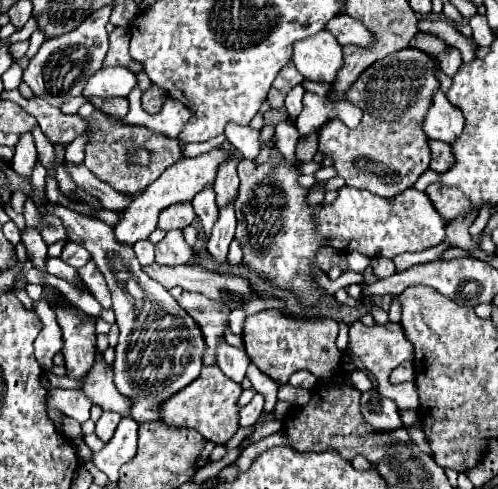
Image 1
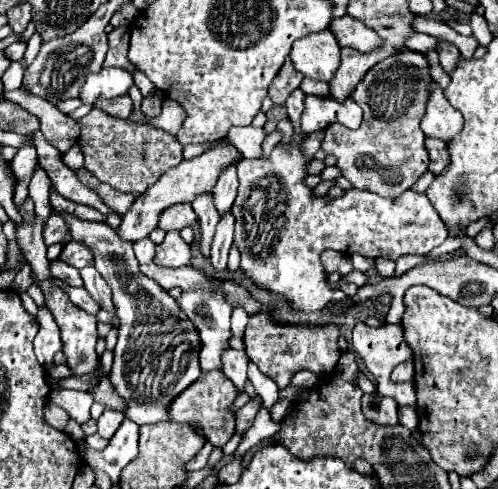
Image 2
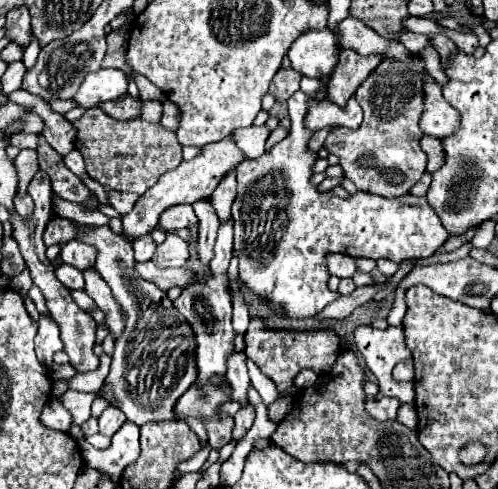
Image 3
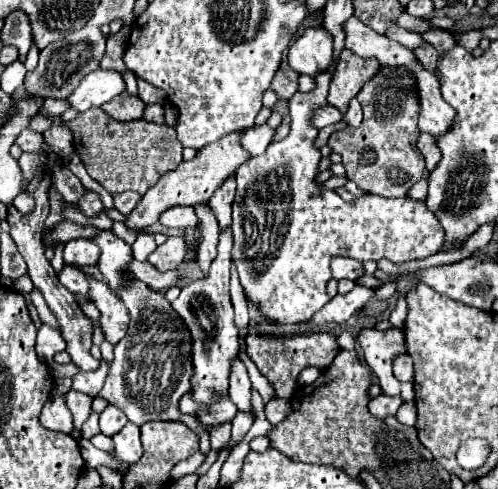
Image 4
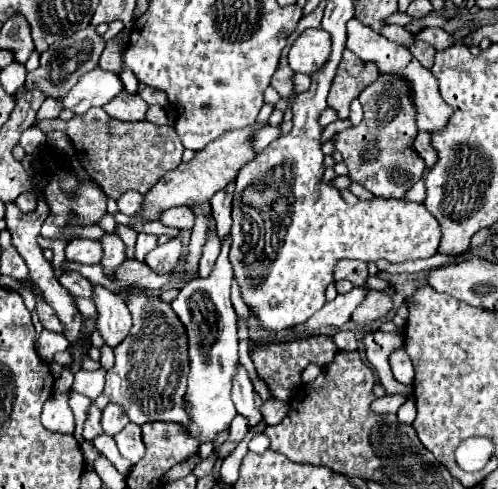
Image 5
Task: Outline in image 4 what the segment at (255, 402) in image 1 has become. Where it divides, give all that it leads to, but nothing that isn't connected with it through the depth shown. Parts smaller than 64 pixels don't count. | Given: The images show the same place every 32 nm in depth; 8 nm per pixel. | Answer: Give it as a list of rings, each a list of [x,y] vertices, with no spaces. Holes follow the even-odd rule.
[[[238,412],[234,416],[234,420],[232,420],[232,442],[228,446],[236,446],[246,436],[246,432],[252,426],[252,422],[254,422],[254,414],[252,412]]]

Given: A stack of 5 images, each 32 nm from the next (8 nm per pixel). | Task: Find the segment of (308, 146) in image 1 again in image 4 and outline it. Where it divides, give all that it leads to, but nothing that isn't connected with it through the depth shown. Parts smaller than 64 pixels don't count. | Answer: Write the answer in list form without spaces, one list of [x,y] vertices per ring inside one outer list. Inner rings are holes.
[[[339,122],[322,128],[319,131],[317,138],[315,139],[315,146],[320,149],[327,143],[328,138],[331,134],[333,134],[336,130],[341,130],[342,128],[345,128],[346,126],[346,123]]]

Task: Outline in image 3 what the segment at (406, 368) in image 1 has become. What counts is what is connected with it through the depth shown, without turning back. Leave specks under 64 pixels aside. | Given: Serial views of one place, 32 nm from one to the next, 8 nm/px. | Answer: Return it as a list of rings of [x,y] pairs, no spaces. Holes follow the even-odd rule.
[[[406,360],[406,362],[400,362],[400,364],[396,364],[396,368],[394,368],[394,380],[398,380],[398,382],[408,382],[408,380],[414,380],[414,366],[412,366],[412,362],[410,360]]]

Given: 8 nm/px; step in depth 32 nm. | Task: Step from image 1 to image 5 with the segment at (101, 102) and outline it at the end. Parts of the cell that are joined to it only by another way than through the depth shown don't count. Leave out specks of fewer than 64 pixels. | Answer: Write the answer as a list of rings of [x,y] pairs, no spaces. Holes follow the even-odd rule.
[[[123,90],[102,108],[116,120],[144,120],[148,104],[138,93],[129,94]]]

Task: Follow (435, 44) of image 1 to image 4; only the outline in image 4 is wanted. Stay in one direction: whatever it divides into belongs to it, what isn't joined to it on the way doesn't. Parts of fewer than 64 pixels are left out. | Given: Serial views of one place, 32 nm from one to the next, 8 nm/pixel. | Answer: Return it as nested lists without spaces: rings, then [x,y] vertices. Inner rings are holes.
[[[398,26],[398,28],[394,28],[394,30],[388,34],[388,38],[394,38],[396,42],[400,42],[400,44],[408,46],[412,52],[424,44],[424,38],[422,38],[422,34],[416,34],[416,32],[408,32],[408,30],[400,28],[400,26]]]

